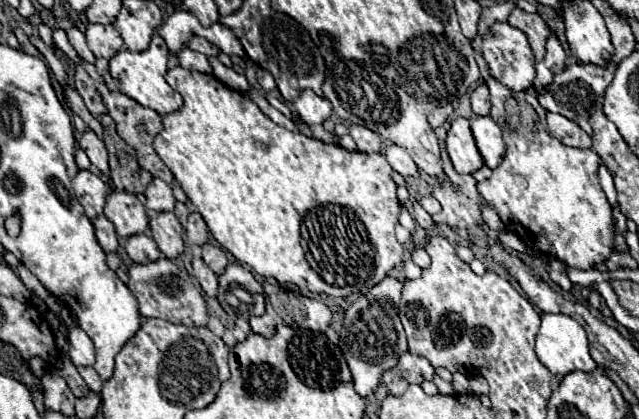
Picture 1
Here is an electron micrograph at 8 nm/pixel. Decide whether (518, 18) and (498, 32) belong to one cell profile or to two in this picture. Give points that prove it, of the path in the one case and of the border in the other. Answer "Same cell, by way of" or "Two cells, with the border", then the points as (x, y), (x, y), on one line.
Two cells, with the border (507, 22), (527, 35), (537, 61)

